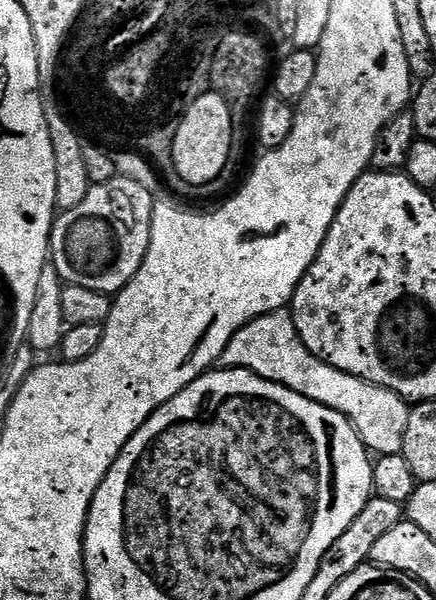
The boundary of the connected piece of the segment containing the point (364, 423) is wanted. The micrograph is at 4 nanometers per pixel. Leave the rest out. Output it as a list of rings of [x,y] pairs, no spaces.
[[[291,310],[272,311],[252,319],[226,345],[218,360],[221,368],[246,369],[266,381],[274,381],[294,393],[302,393],[318,405],[326,405],[345,415],[356,426],[360,440],[377,456],[399,455],[404,449],[409,404],[390,389],[367,383],[350,373],[334,369],[325,359],[310,353],[292,320]]]

